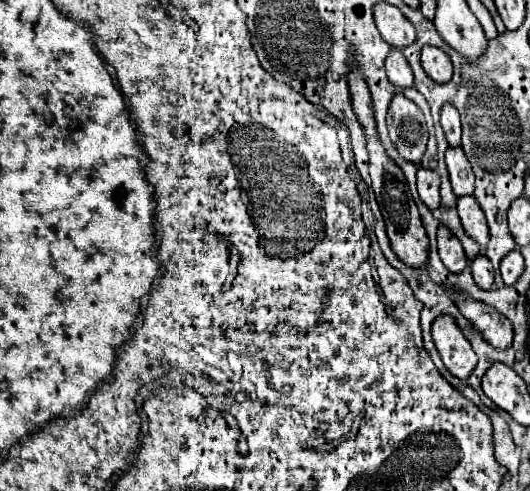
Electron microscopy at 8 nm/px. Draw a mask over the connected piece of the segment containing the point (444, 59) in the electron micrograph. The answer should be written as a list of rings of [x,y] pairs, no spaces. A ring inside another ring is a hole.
[[[424,46],[422,48],[422,68],[424,72],[436,82],[436,84],[446,84],[452,78],[452,62],[450,58],[434,46]]]

